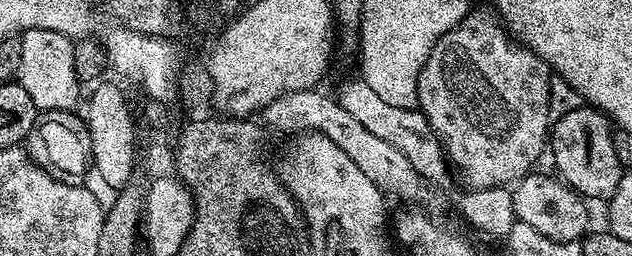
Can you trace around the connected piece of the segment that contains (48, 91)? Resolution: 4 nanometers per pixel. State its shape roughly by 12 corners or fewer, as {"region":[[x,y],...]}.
{"region":[[20,36],[18,82],[41,113],[80,100],[73,37]]}

